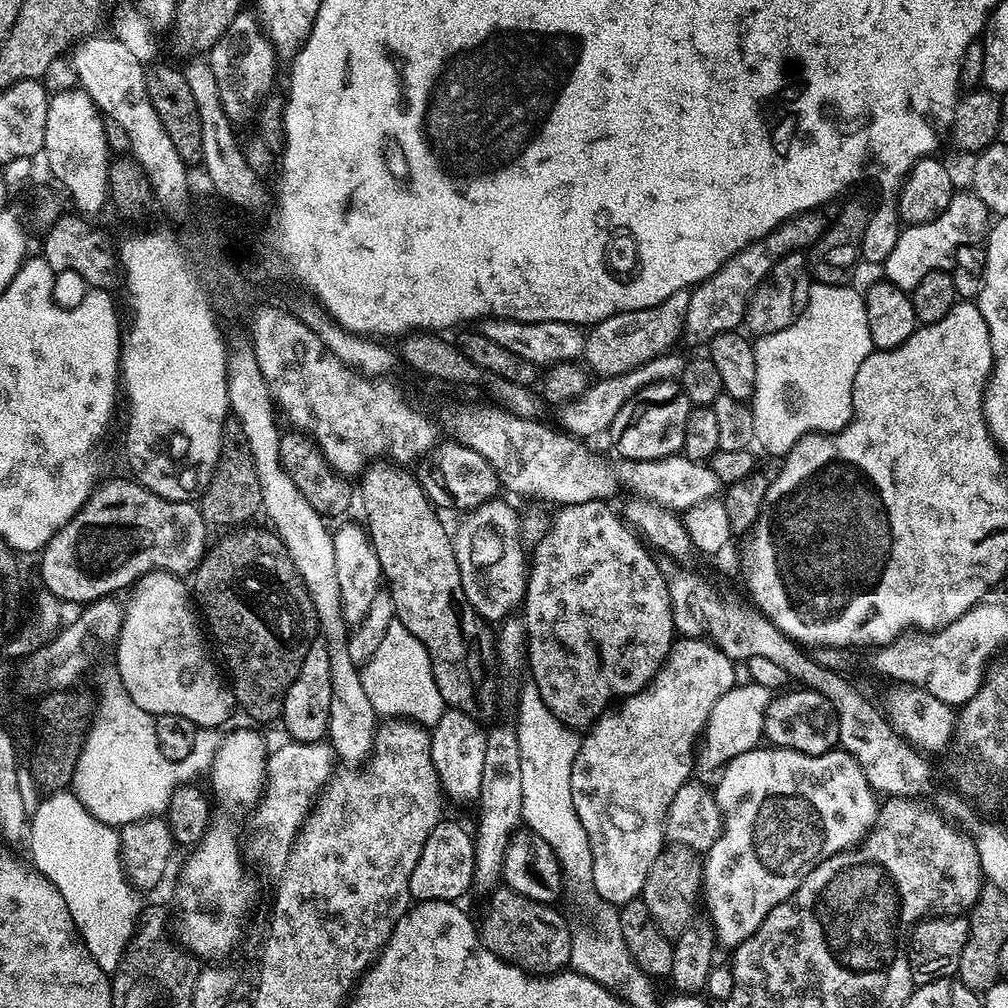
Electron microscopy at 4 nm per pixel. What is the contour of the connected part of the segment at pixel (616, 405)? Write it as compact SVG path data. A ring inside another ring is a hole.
M661 354L622 374L593 379L580 397L563 405L565 424L563 427L576 438L596 436L599 432L607 433L611 429L614 418L618 418L618 410L622 410L622 406L626 406L626 402L630 402L634 398L634 394L638 394L638 390L649 388L652 384L661 384L663 380L676 380L679 377L686 360L685 357L672 355Z

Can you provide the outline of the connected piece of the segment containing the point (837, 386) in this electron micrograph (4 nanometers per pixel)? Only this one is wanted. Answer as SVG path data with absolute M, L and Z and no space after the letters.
M813 283L806 306L796 320L774 334L759 337L756 350L756 389L750 401L754 414L755 443L772 456L783 458L804 436L841 432L854 415L858 366L872 353L870 326L866 322L863 295L848 284Z

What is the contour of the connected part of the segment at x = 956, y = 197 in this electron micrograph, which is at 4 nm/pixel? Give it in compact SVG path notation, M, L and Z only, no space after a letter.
M972 190L953 191L950 206L946 206L946 210L942 210L934 222L922 222L922 226L910 224L901 231L894 250L882 264L883 279L911 293L912 288L926 278L926 274L951 269L958 246L980 244L987 237L989 227L990 213L982 200Z

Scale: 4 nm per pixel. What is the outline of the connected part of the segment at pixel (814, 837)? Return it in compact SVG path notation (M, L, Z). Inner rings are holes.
M757 746L728 761L720 774L714 791L724 814L724 830L703 857L702 888L717 941L735 946L750 938L766 914L802 886L810 870L834 854L857 847L875 827L881 801L862 766L843 750L811 756L793 748Z

